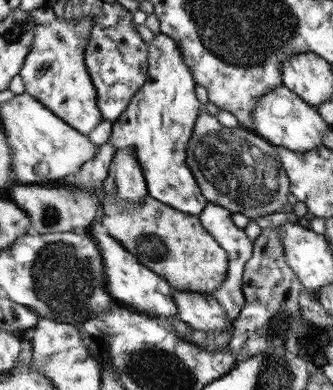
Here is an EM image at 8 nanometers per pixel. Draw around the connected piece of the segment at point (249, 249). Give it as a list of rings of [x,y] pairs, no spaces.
[[[211,203],[205,205],[205,208],[198,214],[202,226],[209,230],[213,238],[224,248],[228,254],[229,266],[228,272],[225,273],[225,280],[221,282],[221,285],[213,291],[213,298],[223,306],[225,314],[231,323],[235,322],[241,314],[241,302],[237,304],[237,300],[233,298],[233,292],[241,292],[243,286],[244,266],[248,264],[248,261],[252,258],[253,250],[255,249],[255,243],[248,237],[247,232],[244,229],[238,228],[231,219],[231,211],[227,207],[217,205],[217,203]]]

